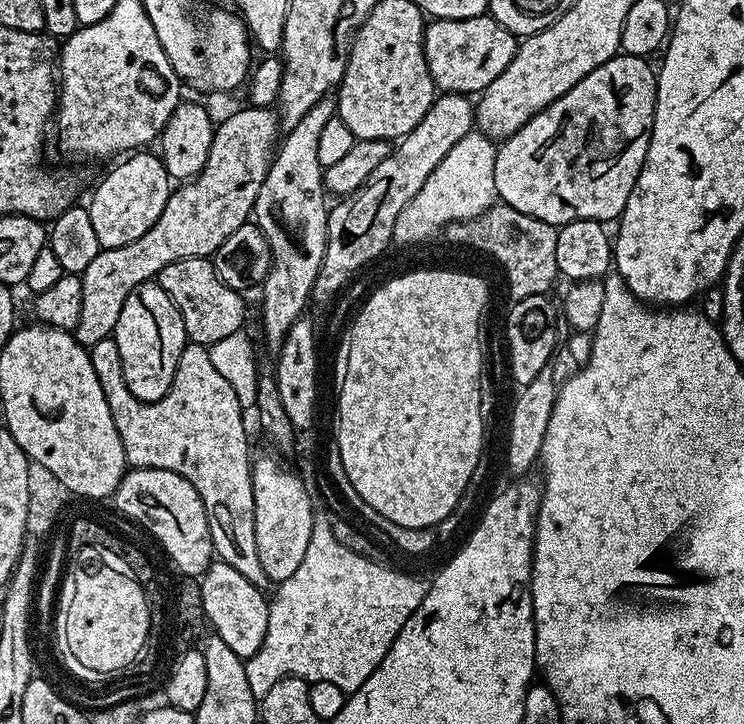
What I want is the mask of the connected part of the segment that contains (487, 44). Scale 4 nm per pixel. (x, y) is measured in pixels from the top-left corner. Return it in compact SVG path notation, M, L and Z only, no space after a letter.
M487 14L465 20L433 19L424 30L424 53L430 78L441 93L457 92L459 96L471 97L490 86L510 66L517 43L518 37L513 32Z

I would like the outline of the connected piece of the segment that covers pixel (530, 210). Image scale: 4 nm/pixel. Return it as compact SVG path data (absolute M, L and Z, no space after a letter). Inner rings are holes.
M623 54L613 56L611 60L606 61L602 66L598 66L590 74L586 74L586 78L582 78L582 82L578 82L578 86L574 86L565 96L555 100L549 108L543 108L541 112L534 114L534 118L530 118L530 122L523 124L514 135L503 141L497 147L496 160L492 163L492 177L494 178L497 197L503 203L514 206L514 210L522 210L522 214L530 214L542 222L557 226L569 224L575 220L609 222L608 220L615 221L620 217L626 206L626 198L630 198L630 190L634 190L634 182L642 170L652 137L652 123L656 113L657 73L654 71L653 65L651 68L648 63L649 61L643 56L626 56Z

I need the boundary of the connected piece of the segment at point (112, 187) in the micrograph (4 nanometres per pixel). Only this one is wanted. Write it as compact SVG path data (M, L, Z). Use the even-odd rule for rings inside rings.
M140 150L120 162L105 174L104 181L92 192L92 201L86 204L101 248L126 246L134 238L142 238L158 222L158 214L162 214L168 201L170 177L159 155L151 156L148 150Z

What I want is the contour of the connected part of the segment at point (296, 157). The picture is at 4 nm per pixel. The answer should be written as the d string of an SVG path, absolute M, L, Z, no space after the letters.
M326 95L302 116L298 126L287 129L273 155L272 165L268 167L262 190L258 190L254 223L262 230L272 251L272 268L259 289L260 320L264 326L264 344L272 354L282 350L290 326L301 319L304 307L309 307L312 287L318 278L318 270L322 270L330 204L324 201L325 169L318 162L318 141L326 122L337 119L337 116L335 99Z

